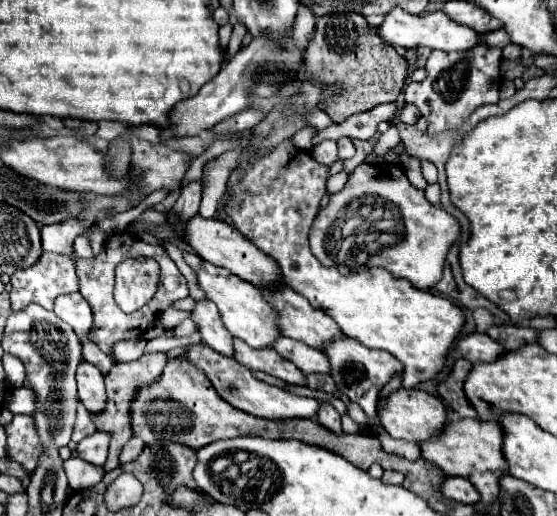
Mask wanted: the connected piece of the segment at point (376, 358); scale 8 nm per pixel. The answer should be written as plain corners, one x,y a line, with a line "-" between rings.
338,339
334,343
328,343
324,353
328,355
330,359
330,365
332,365
332,379
336,381
338,389
352,401
352,403
358,403
364,413
368,417
376,417
376,397
380,393
380,389
396,375
402,375
404,369
402,369
402,363
392,357
390,353
386,351
380,351
380,349
368,349
368,347
362,347
358,341
354,339

